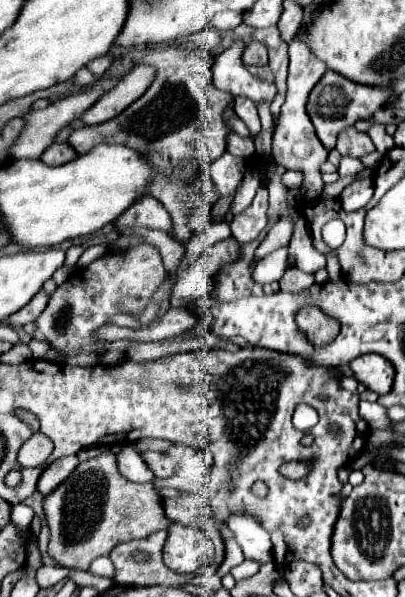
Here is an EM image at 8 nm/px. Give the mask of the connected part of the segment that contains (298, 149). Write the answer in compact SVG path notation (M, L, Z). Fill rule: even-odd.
M298 36L292 38L290 42L290 72L288 72L288 96L286 102L282 106L282 114L280 114L280 122L276 126L274 132L274 144L272 144L272 156L278 160L278 164L286 170L300 170L304 174L304 182L302 182L302 198L308 200L316 200L324 187L320 166L326 162L324 158L328 156L328 150L322 146L322 142L318 140L314 126L312 128L304 128L310 122L310 116L306 112L306 102L308 96L312 92L312 88L320 82L320 78L326 72L326 64L322 60L318 60L314 56L314 52L310 50L310 46L302 40L298 40ZM302 138L312 138L312 140L302 140ZM316 138L316 140L314 140Z

